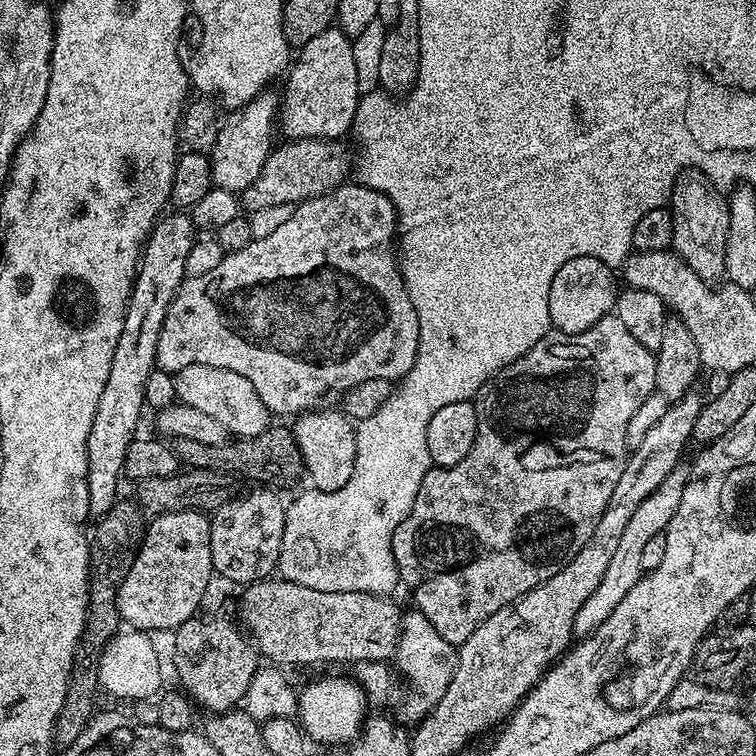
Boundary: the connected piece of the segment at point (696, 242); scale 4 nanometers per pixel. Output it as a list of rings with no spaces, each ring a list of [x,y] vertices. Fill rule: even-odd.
[[[681,174],[672,187],[670,211],[674,218],[672,248],[676,255],[681,256],[686,266],[703,280],[719,281],[726,266],[726,234],[730,234],[727,199],[703,175]]]

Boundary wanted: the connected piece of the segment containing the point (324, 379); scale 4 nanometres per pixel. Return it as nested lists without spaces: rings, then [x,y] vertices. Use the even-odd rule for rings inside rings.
[[[345,182],[328,193],[312,196],[295,205],[290,219],[282,226],[278,226],[278,230],[274,230],[266,238],[252,239],[249,244],[242,246],[242,250],[229,252],[221,257],[209,272],[200,272],[197,276],[189,275],[180,283],[180,288],[168,308],[166,322],[162,322],[162,334],[158,334],[156,368],[159,371],[175,374],[186,366],[195,364],[234,370],[234,374],[242,374],[246,382],[250,382],[250,386],[258,390],[258,398],[262,398],[269,413],[276,415],[277,412],[280,416],[296,418],[301,413],[313,412],[316,409],[331,409],[339,405],[345,394],[360,382],[370,382],[372,378],[386,378],[399,382],[414,366],[420,333],[418,314],[414,310],[414,302],[410,302],[410,294],[406,294],[406,286],[400,273],[396,208],[390,202],[390,198],[386,198],[386,194],[378,190],[370,190],[359,182]]]

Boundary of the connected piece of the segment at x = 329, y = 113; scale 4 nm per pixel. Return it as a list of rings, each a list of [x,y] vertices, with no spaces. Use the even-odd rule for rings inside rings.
[[[338,26],[327,28],[297,53],[289,67],[286,90],[282,92],[278,128],[291,140],[333,140],[345,137],[352,129],[362,93],[353,52],[353,39]]]

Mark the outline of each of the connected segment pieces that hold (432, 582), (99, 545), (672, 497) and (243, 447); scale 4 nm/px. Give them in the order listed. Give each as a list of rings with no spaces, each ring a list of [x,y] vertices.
[[[609,314],[584,333],[568,334],[555,330],[549,331],[526,354],[522,354],[510,366],[497,372],[491,380],[487,380],[474,397],[476,413],[478,414],[478,430],[474,438],[474,446],[470,446],[470,454],[458,462],[458,466],[449,468],[431,467],[426,478],[422,478],[422,486],[418,486],[418,494],[414,498],[412,512],[394,530],[392,535],[392,553],[398,566],[400,584],[412,591],[415,611],[422,613],[426,619],[446,638],[446,642],[460,645],[490,618],[490,614],[498,614],[502,606],[513,604],[530,590],[534,590],[546,578],[554,578],[560,568],[565,568],[569,560],[590,542],[594,530],[598,526],[598,518],[606,510],[606,502],[610,502],[610,494],[614,494],[614,486],[618,486],[618,478],[622,478],[622,470],[630,455],[628,443],[628,423],[638,410],[638,406],[650,393],[656,391],[655,384],[656,353],[651,352],[622,322]]]
[[[117,502],[109,512],[99,517],[96,533],[90,536],[90,566],[88,567],[88,609],[86,610],[86,626],[82,638],[76,647],[72,663],[72,677],[66,690],[66,702],[62,702],[62,710],[58,710],[58,718],[52,731],[53,741],[61,749],[69,748],[86,730],[94,713],[97,711],[96,695],[101,695],[99,682],[99,659],[106,645],[116,633],[121,631],[122,621],[116,605],[118,590],[124,576],[130,570],[132,560],[136,556],[141,539],[146,531],[146,520],[141,509],[135,503]]]
[[[682,462],[674,470],[670,470],[670,474],[662,478],[662,486],[658,486],[658,490],[654,490],[654,494],[650,494],[650,498],[646,498],[646,502],[642,502],[638,510],[634,510],[634,515],[631,516],[626,531],[622,533],[622,539],[616,547],[612,561],[606,565],[606,574],[602,577],[602,582],[594,589],[594,594],[590,594],[586,602],[582,602],[578,618],[574,618],[574,633],[577,637],[591,636],[594,630],[598,630],[598,626],[602,626],[602,622],[606,622],[606,618],[614,614],[618,602],[622,602],[622,598],[626,598],[626,594],[634,590],[634,586],[644,575],[643,550],[649,544],[650,538],[661,535],[668,527],[670,518],[674,518],[674,510],[678,510],[678,502],[682,502],[682,490],[688,481],[688,469],[689,465]]]
[[[270,426],[257,436],[232,438],[227,444],[218,446],[202,446],[202,442],[176,440],[174,447],[177,456],[188,468],[205,468],[223,472],[232,478],[245,476],[248,480],[256,480],[252,482],[260,486],[275,486],[280,489],[294,483],[299,476],[305,475],[303,456],[299,452],[298,442],[287,427],[284,429]]]

